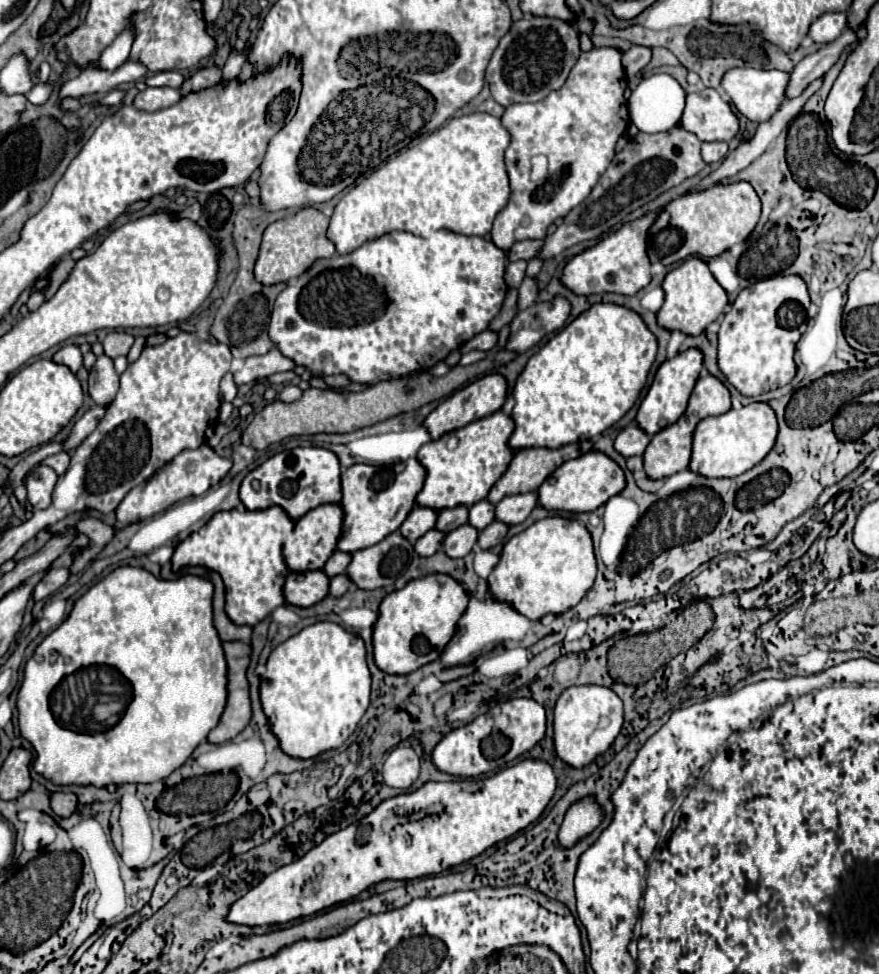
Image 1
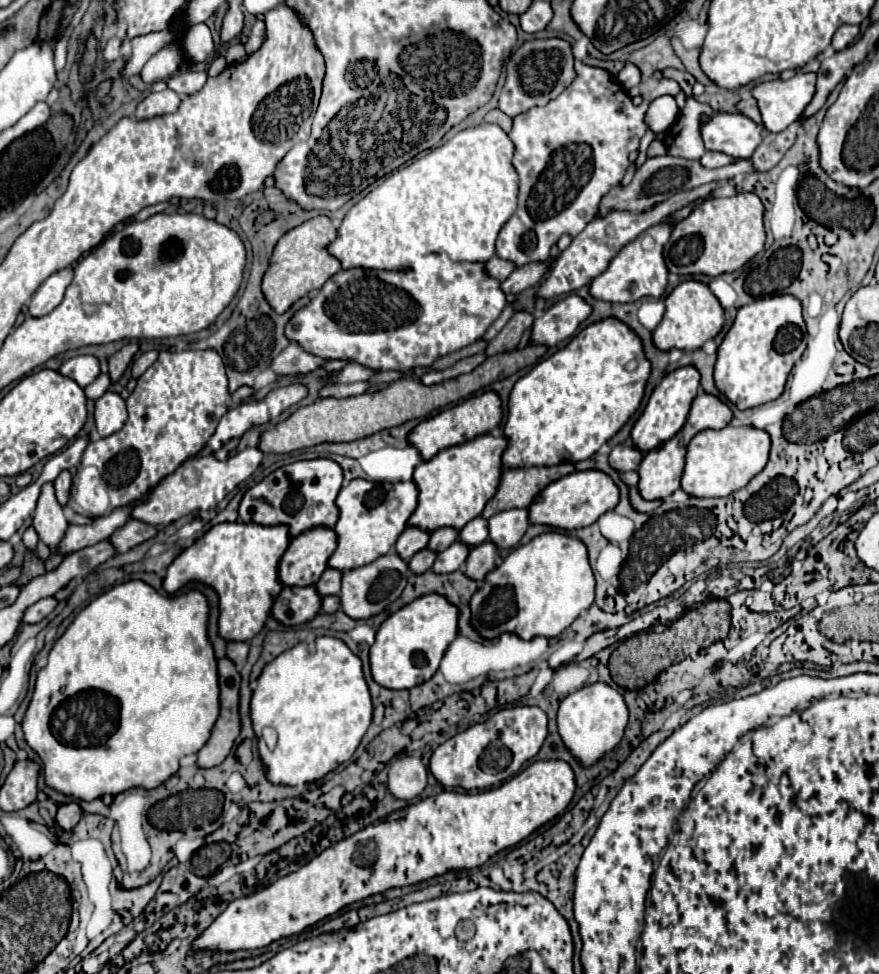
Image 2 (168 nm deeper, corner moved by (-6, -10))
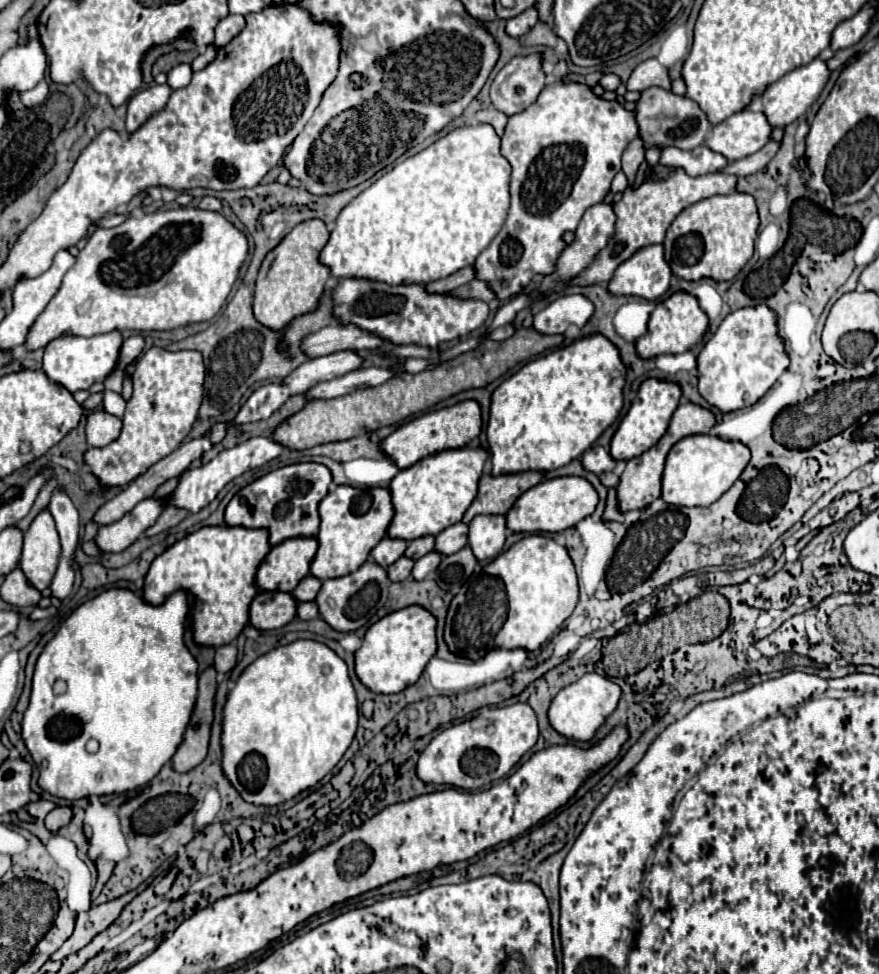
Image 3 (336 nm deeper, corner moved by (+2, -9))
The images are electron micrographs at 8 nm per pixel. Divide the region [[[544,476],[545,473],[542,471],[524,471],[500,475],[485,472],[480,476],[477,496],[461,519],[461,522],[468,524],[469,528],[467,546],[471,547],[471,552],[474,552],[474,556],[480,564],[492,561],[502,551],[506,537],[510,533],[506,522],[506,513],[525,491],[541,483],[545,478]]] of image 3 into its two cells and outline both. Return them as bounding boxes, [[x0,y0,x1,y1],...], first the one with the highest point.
[[461,471,544,524],[468,515,510,564]]

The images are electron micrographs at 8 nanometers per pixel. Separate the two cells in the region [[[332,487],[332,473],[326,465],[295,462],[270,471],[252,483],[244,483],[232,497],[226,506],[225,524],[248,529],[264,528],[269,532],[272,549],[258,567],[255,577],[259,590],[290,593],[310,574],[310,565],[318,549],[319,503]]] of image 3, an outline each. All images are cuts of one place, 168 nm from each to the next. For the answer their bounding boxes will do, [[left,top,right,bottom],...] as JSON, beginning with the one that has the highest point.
[[225,462,332,546],[256,537,317,592]]

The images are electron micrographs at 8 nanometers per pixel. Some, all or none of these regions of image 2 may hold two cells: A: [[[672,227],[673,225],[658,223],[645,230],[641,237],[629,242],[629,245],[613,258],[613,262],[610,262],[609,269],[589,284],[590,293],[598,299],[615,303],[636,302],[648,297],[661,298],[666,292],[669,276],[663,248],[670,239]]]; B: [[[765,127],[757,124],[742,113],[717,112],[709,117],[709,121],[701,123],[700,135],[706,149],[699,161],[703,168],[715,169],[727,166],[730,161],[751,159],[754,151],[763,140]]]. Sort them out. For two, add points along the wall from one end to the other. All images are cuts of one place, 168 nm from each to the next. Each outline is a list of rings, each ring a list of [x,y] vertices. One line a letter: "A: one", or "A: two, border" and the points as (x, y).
A: one
B: two, border (706, 151), (723, 151), (734, 159)

